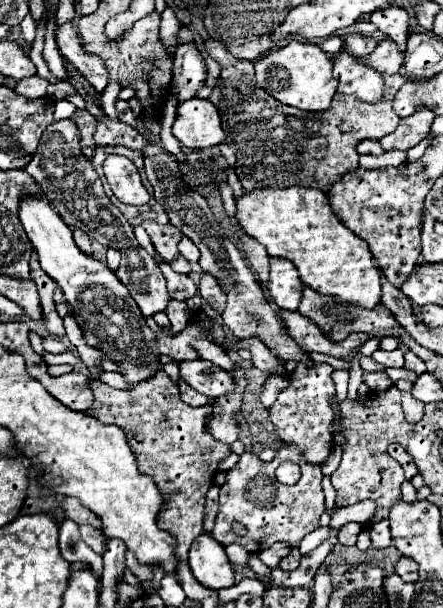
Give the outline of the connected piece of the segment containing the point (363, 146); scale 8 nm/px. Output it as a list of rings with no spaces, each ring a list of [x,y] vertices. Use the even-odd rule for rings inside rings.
[[[364,139],[358,143],[358,153],[370,153],[370,155],[382,155],[384,149],[374,139]]]

